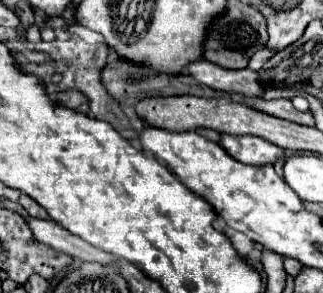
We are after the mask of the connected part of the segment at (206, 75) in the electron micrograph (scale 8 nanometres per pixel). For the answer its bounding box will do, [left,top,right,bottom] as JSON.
[185,58,259,96]

